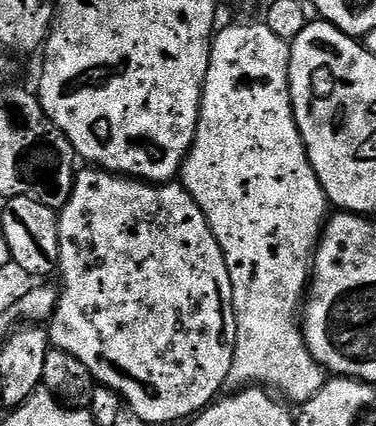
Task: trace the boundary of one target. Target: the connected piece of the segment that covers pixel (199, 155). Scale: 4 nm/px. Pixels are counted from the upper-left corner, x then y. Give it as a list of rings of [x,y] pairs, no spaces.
[[[259,20],[256,21],[240,21],[237,25],[228,25],[224,30],[221,28],[212,38],[210,67],[206,71],[204,94],[200,100],[200,118],[198,119],[192,150],[184,158],[182,184],[194,199],[194,203],[198,203],[202,215],[206,215],[210,231],[214,231],[214,235],[222,247],[226,267],[230,271],[236,342],[234,343],[234,359],[230,363],[230,371],[226,382],[227,388],[236,391],[241,387],[267,387],[277,394],[285,393],[285,395],[280,395],[287,398],[293,406],[303,407],[310,399],[314,399],[314,395],[318,395],[318,391],[322,391],[326,380],[326,371],[317,363],[314,355],[310,355],[308,344],[304,342],[302,336],[302,306],[306,300],[306,290],[310,285],[312,259],[317,245],[320,244],[322,230],[330,216],[330,202],[318,175],[314,171],[312,161],[308,158],[308,152],[302,143],[302,135],[298,131],[298,123],[294,119],[290,83],[288,82],[291,44],[278,39],[278,35],[274,35],[274,31],[270,31],[268,25],[261,23]]]

